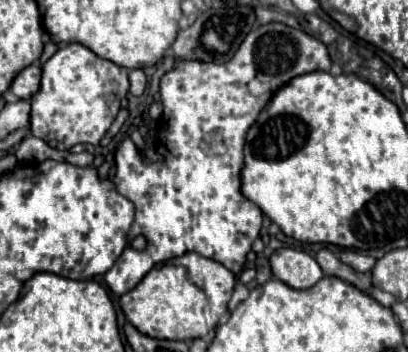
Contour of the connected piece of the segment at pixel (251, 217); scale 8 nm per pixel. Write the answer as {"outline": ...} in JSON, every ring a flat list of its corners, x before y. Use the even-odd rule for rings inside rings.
{"outline":[[267,23,253,29,235,51,235,57,225,63,205,63,199,59,175,61,159,85,163,116,155,146,157,151,165,148,165,159,149,161,129,137,123,139,115,153,117,173,113,181,117,191,135,205,135,221,127,237,129,241,137,235,147,237,145,251,127,247,105,273,107,287,115,295,131,291,157,263,187,251,215,259,235,275,243,271,247,253,263,221,263,211,241,193,247,131,279,87,297,75,317,69,331,69,327,47,305,31,285,23],[255,77,265,77,265,83,271,87,259,97,251,95,247,87]]}

